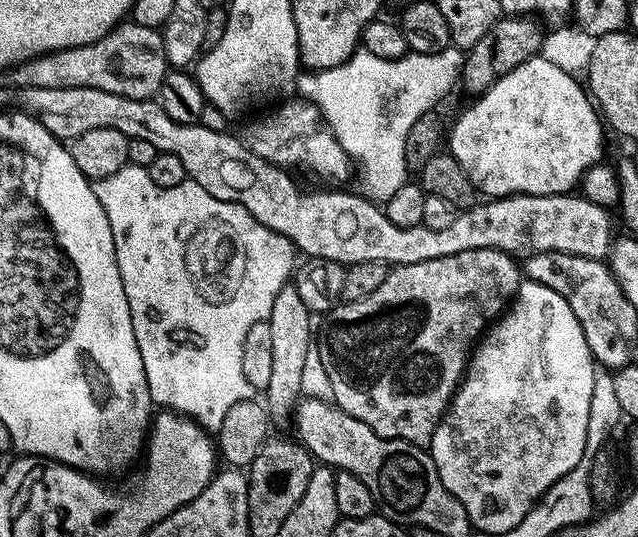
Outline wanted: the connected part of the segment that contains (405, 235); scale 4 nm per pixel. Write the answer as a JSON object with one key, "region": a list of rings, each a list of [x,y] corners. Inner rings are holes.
{"region":[[[23,87],[16,92],[22,108],[34,115],[56,139],[72,141],[78,139],[90,129],[119,129],[128,139],[151,141],[158,153],[166,151],[175,153],[179,161],[183,161],[186,176],[192,182],[203,185],[211,197],[219,197],[219,201],[238,203],[251,212],[256,219],[269,229],[292,240],[294,248],[302,256],[314,259],[326,259],[336,263],[351,264],[359,261],[383,261],[390,265],[415,265],[419,261],[433,261],[435,257],[449,257],[451,253],[465,253],[467,249],[499,249],[510,253],[525,251],[566,251],[579,257],[591,257],[604,260],[610,254],[615,242],[613,235],[613,219],[610,208],[585,198],[580,193],[567,195],[502,195],[478,202],[476,205],[462,210],[447,229],[431,229],[424,225],[420,227],[404,227],[395,225],[385,216],[384,210],[372,199],[366,199],[364,194],[352,195],[349,191],[300,191],[286,168],[275,163],[263,161],[247,149],[236,134],[229,135],[228,130],[202,127],[200,123],[180,123],[171,121],[162,109],[160,102],[153,99],[132,99],[119,93],[107,93],[103,89],[35,89]]]}

